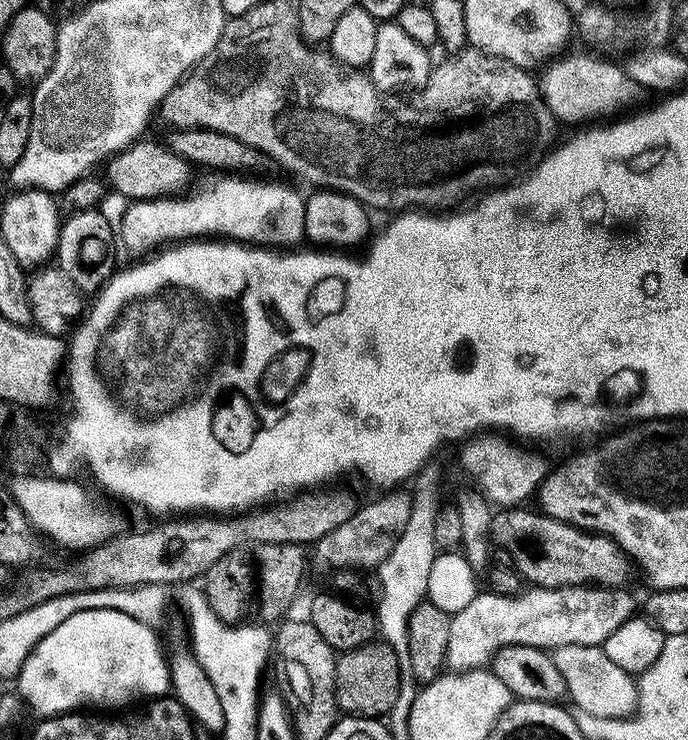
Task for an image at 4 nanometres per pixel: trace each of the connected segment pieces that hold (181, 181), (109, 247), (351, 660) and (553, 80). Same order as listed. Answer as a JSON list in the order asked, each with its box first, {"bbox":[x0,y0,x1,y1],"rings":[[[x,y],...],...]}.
[{"bbox":[106,138,193,202],"rings":[[[141,138],[128,148],[123,148],[111,157],[106,164],[106,169],[108,168],[107,187],[118,194],[124,194],[129,202],[178,196],[193,183],[193,165],[173,154],[167,143],[155,144],[154,141],[148,139]]]},{"bbox":[54,207,118,294],"rings":[[[94,207],[63,217],[54,260],[68,276],[73,289],[84,294],[95,294],[110,279],[112,273],[117,271],[116,248],[118,252],[118,237],[99,207]]]},{"bbox":[336,642,399,718],"rings":[[[385,642],[363,644],[336,657],[336,706],[341,713],[369,718],[387,717],[399,690],[399,664],[394,650]]]},{"bbox":[538,52,642,126],"rings":[[[571,52],[549,59],[543,65],[544,73],[538,76],[542,98],[557,121],[580,126],[595,121],[592,119],[603,112],[633,107],[631,104],[642,94],[642,88],[627,76],[619,63],[611,64],[600,56],[587,56],[584,52]]]}]

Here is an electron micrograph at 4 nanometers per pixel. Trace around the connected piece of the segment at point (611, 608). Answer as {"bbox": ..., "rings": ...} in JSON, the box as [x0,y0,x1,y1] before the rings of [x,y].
{"bbox":[446,586,638,672],"rings":[[[581,586],[579,588],[540,588],[521,590],[516,596],[480,590],[464,610],[451,615],[450,646],[446,664],[453,672],[470,672],[491,665],[501,648],[515,644],[555,650],[562,646],[600,646],[614,630],[633,615],[638,600],[624,588]]]}

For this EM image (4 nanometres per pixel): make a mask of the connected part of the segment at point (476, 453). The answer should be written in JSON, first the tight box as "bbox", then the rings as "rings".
{"bbox":[464,434,545,509],"rings":[[[484,434],[473,439],[464,452],[464,468],[477,484],[479,495],[497,509],[514,508],[525,503],[528,495],[539,489],[545,475],[544,462],[538,456],[519,456],[508,444],[500,444],[501,437]]]}

